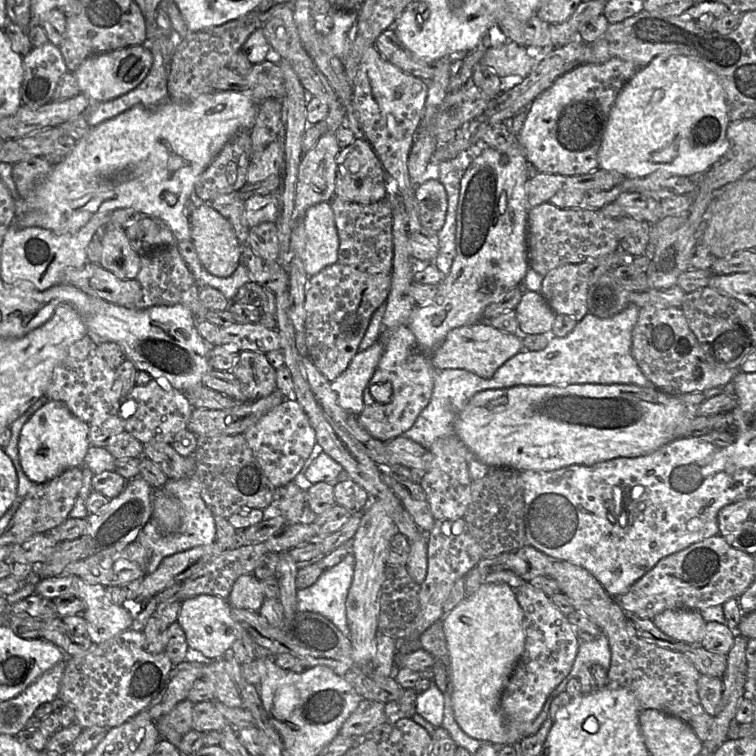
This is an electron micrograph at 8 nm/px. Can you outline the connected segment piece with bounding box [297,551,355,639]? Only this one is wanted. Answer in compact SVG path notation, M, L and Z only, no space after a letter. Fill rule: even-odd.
M350 551L335 566L325 569L311 586L297 589L297 609L316 612L329 619L350 639L346 599L354 575L355 557Z

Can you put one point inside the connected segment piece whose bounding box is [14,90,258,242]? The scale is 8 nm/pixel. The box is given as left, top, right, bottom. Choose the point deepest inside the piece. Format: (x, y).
(149, 159)

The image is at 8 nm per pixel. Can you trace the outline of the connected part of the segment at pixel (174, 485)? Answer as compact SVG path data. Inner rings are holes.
M197 465L190 477L178 480L169 479L161 490L165 495L175 499L179 503L181 507L181 522L177 532L165 533L159 527L157 521L151 518L141 530L136 540L146 549L150 549L151 555L146 574L153 573L167 556L216 541L215 516L202 497L201 478Z

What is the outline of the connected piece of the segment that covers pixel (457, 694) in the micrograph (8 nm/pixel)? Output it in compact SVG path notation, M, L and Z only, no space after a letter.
M482 583L475 593L470 596L465 596L454 609L444 615L444 618L442 619L442 624L449 652L449 673L450 681L452 683L451 701L454 716L458 725L470 737L481 740L482 742L490 742L497 746L517 745L521 737L516 732L512 732L512 730L509 728L509 725L505 719L500 705L502 693L525 648L526 635L524 629L524 613L517 601L515 589L511 588L506 583Z

